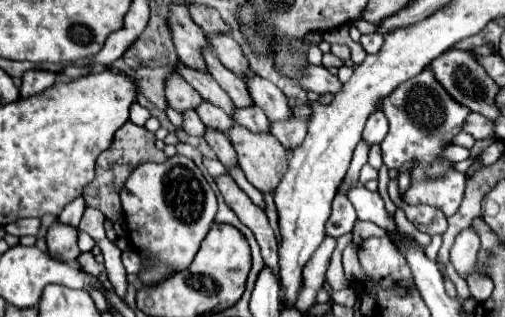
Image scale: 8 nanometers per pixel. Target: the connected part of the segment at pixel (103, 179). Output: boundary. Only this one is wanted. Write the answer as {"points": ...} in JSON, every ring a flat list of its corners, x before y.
{"points":[[126,122,124,126,120,126,114,134,112,146,108,150,104,150,98,160,96,160,96,178,86,186,82,198,86,200,86,206,94,206,98,208,108,220,116,222,122,216,122,204,120,204,120,188,124,186,126,178,130,176,130,170,134,170,134,166,140,166,142,162,166,162,168,156,158,150,154,146,156,136,152,132,148,132,144,126,136,126,134,122]]}

